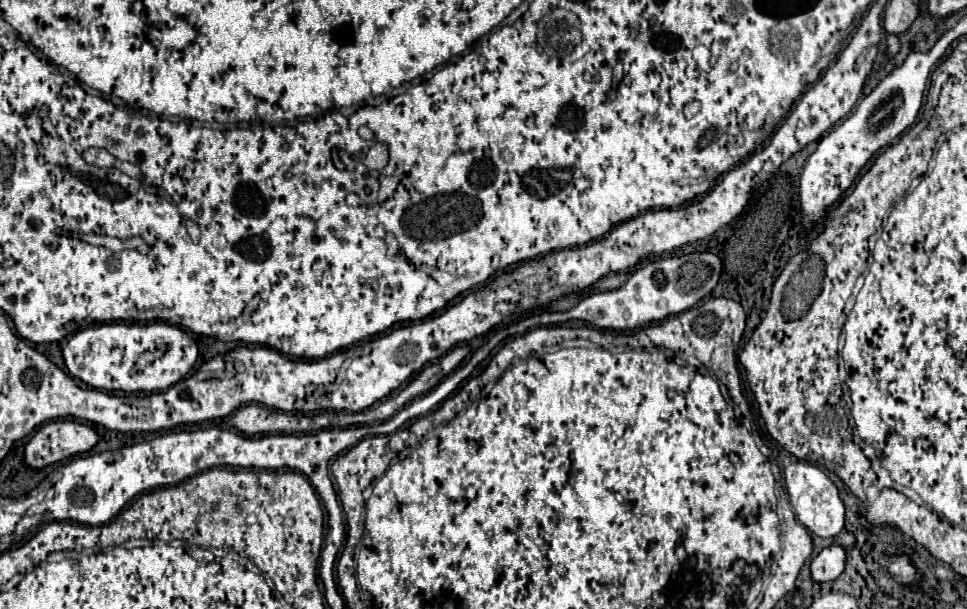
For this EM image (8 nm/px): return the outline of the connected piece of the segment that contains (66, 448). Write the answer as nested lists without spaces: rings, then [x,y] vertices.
[[[56,420],[40,426],[24,448],[24,464],[30,468],[46,468],[54,462],[82,454],[98,442],[96,432],[76,420]]]

